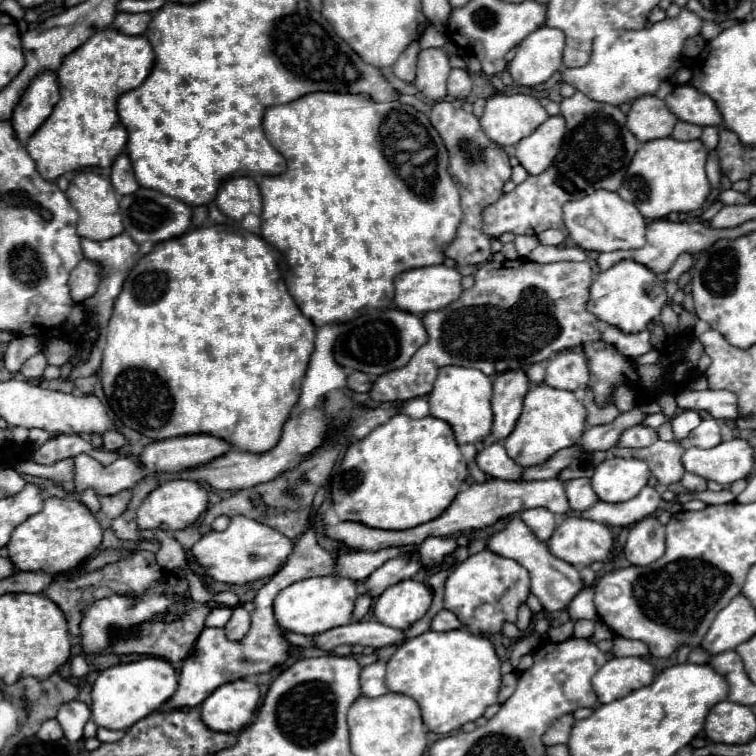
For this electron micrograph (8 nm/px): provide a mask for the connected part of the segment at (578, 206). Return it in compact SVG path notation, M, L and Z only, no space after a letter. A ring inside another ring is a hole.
M598 189L582 199L564 205L564 223L570 239L586 251L618 251L618 249L638 249L646 243L644 231L646 221L640 211L626 203L618 193Z

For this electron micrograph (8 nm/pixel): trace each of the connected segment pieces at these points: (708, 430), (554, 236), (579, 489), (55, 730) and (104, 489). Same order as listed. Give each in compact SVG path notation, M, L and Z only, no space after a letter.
M704 419L686 439L686 445L694 445L694 447L702 447L702 449L710 449L716 447L720 443L720 423L716 419Z
M546 229L546 231L542 231L538 235L538 239L540 239L542 245L560 245L564 241L564 237L566 235L562 231L558 231L558 229Z
M586 477L568 481L566 483L566 493L568 493L568 501L570 501L572 511L586 511L586 509L590 509L598 503L596 493L592 491L590 479L586 479Z
M56 719L44 721L40 731L38 731L38 739L42 739L42 741L58 741L58 739L62 739L62 729L60 729L58 721Z
M78 455L76 459L76 493L92 487L98 495L114 495L124 489L134 487L146 477L146 471L130 459L116 459L112 465L104 467L88 455Z

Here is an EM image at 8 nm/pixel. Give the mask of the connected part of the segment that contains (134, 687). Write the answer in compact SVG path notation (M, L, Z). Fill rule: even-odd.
M146 657L134 663L120 663L102 671L92 687L92 721L104 729L130 729L138 719L158 711L178 687L174 667L166 659Z

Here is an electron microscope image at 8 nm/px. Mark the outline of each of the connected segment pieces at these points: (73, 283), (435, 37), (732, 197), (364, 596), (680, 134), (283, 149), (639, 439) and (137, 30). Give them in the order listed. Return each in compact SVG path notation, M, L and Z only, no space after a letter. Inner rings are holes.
M84 259L70 273L70 279L68 279L70 297L76 303L80 303L80 301L84 301L96 293L98 283L100 283L100 267L96 263Z
M426 27L426 31L422 33L422 37L420 37L420 47L422 49L428 49L428 47L442 47L446 43L446 37L440 33L440 31L436 31L434 27Z
M728 189L728 191L724 191L722 195L720 195L720 201L724 203L724 205L742 205L742 203L748 203L748 201L752 201L746 193L740 193L740 191L734 191L734 189Z
M360 593L356 599L356 607L354 607L354 621L362 619L368 613L370 605L372 605L372 597L368 593Z
M678 121L676 127L674 127L674 133L672 133L672 137L680 139L680 141L700 139L700 135L702 135L702 127L692 125L692 123L684 123L684 121Z
M310 93L292 103L270 107L264 115L264 133L268 141L284 155L288 169L276 177L264 177L260 183L260 193L264 201L262 209L262 237L280 251L284 271L286 271L286 285L290 295L296 299L300 311L316 325L328 323L348 323L356 317L356 313L364 307L380 309L388 307L394 299L394 277L402 271L426 267L426 265L440 265L444 261L444 249L452 243L456 229L462 221L460 209L460 195L454 179L448 173L448 151L438 135L438 131L430 125L428 117L416 111L410 105L400 101L394 103L374 103L366 95L350 95L350 93Z
M634 425L622 433L618 445L620 447L650 447L654 441L658 441L658 433L654 427Z
M116 13L112 27L126 33L126 35L142 35L150 23L150 13Z

